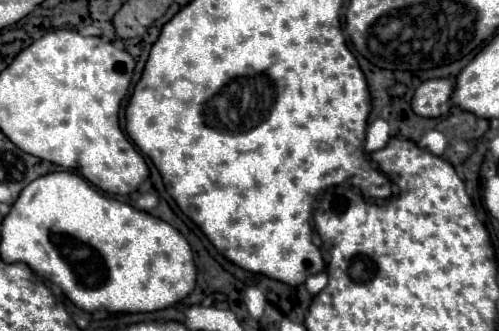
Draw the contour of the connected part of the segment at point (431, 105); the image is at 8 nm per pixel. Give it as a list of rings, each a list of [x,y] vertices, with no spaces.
[[[430,79],[416,89],[412,99],[412,109],[422,117],[442,117],[450,111],[452,97],[452,79]]]

